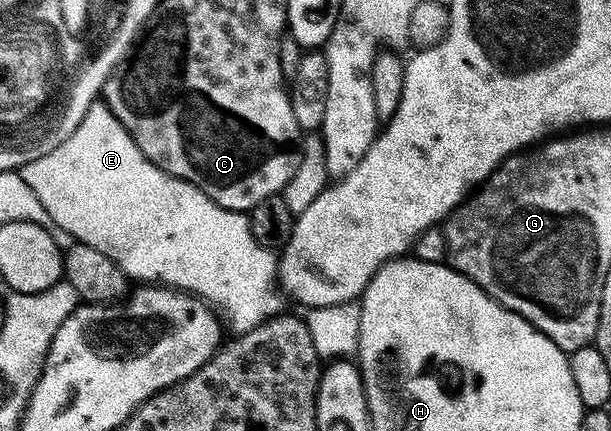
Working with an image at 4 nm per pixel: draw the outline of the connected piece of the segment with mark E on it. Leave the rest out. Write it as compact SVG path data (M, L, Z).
M102 100L92 102L90 108L86 108L86 112L78 119L74 130L66 136L66 140L62 144L58 144L58 148L54 148L54 152L46 152L46 156L38 156L38 160L23 163L18 172L22 176L22 180L26 180L26 184L30 184L34 196L38 196L38 200L42 200L42 208L46 208L46 212L50 212L50 216L54 216L54 224L58 224L58 228L66 228L66 232L70 232L73 240L90 244L90 248L98 248L98 252L106 252L106 256L110 256L110 260L114 260L114 264L118 264L118 268L122 268L122 272L137 283L170 286L174 290L183 290L198 298L203 298L209 306L218 311L223 325L227 329L229 326L233 335L245 334L250 328L262 324L267 318L275 318L277 314L281 313L280 298L282 299L282 294L277 286L277 255L271 250L262 248L258 244L258 240L254 240L247 217L239 210L222 208L217 202L210 200L210 196L203 194L200 187L195 186L193 182L184 182L155 166L141 152L138 144L134 144L130 132L126 132L126 128L122 128L118 116L114 116L114 112L110 112L110 108Z

